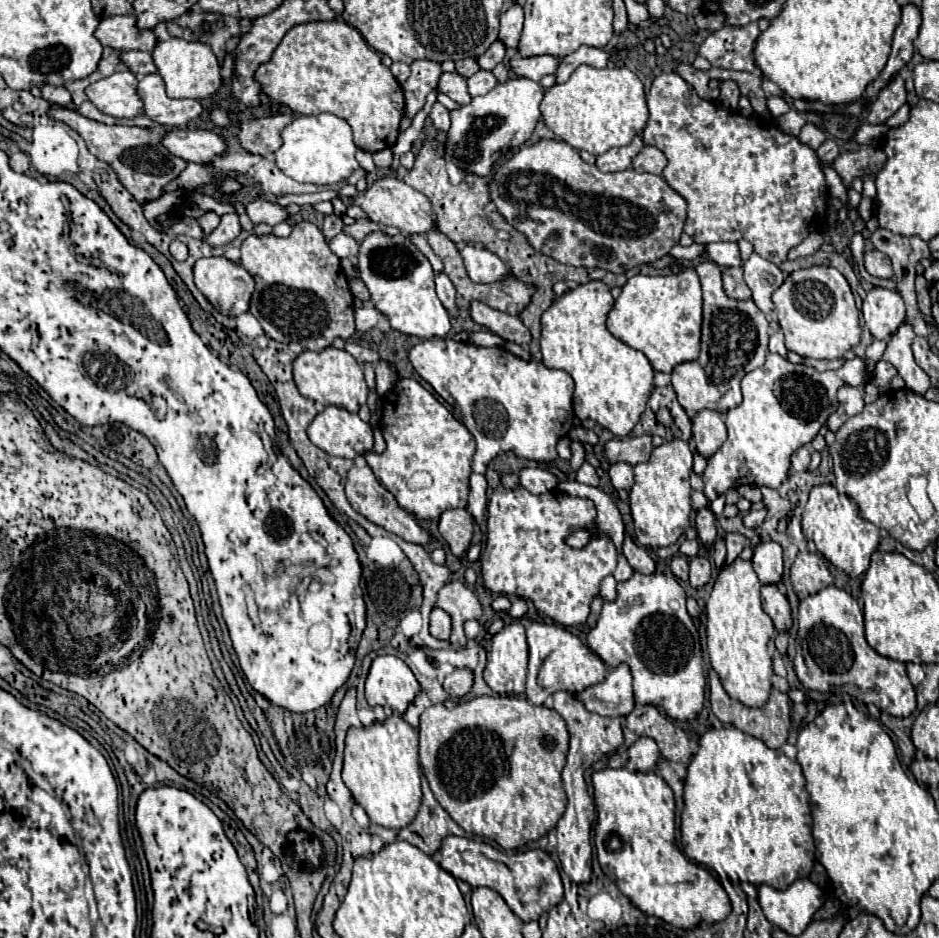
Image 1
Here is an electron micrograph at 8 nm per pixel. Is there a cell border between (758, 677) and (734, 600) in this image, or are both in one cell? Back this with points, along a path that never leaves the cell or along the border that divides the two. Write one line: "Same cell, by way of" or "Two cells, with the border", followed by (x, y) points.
Same cell, by way of (740, 658), (742, 628)

